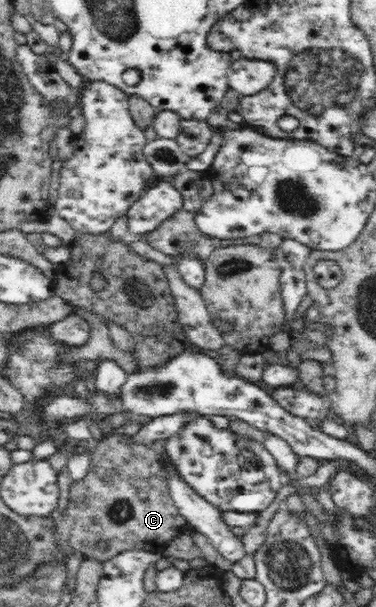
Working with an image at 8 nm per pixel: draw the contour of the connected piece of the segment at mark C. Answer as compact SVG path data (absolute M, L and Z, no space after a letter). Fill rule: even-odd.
M107 432L92 454L88 475L80 483L74 483L70 491L69 506L58 521L61 544L69 550L77 550L82 557L99 563L111 561L123 550L149 550L157 552L179 533L185 531L186 519L175 506L167 484L159 473L155 452L149 447L127 447L124 436Z

